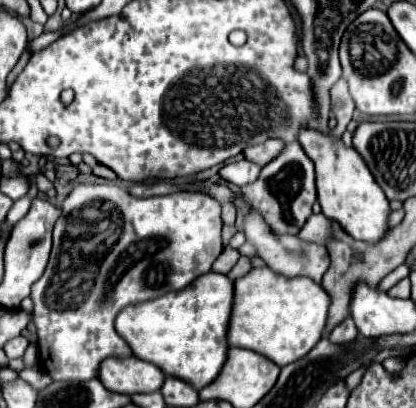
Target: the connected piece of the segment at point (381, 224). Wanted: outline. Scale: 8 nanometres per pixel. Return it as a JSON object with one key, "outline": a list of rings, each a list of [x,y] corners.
{"outline":[[[311,129],[299,131],[299,143],[315,163],[317,197],[323,207],[323,215],[337,221],[353,239],[367,245],[379,243],[389,231],[391,207],[361,155],[353,147],[345,147],[341,139],[333,141],[329,135]]]}

